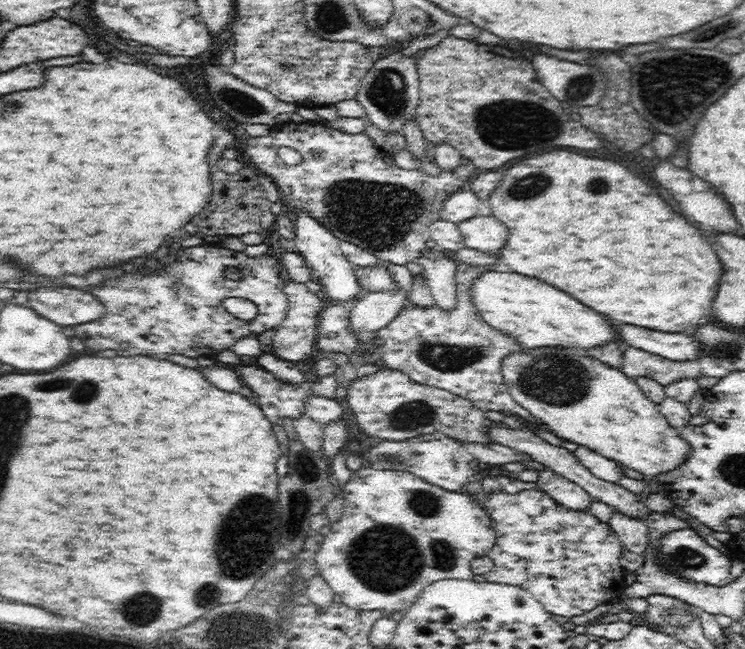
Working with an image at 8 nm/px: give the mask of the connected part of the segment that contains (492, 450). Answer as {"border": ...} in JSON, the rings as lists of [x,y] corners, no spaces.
{"border":[[[464,442],[462,445],[468,449],[472,455],[479,461],[488,464],[508,464],[508,462],[526,462],[532,460],[528,453],[518,451],[512,447],[496,443],[488,442]]]}

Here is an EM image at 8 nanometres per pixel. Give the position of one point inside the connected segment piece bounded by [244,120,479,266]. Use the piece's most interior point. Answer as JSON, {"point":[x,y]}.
{"point":[355,189]}

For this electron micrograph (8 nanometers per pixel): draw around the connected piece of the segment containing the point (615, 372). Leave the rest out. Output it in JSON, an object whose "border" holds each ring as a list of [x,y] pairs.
{"border":[[[552,346],[513,353],[503,361],[501,373],[514,401],[546,424],[556,436],[584,445],[624,467],[640,472],[646,478],[658,479],[658,476],[670,473],[680,467],[692,452],[688,441],[682,438],[678,429],[672,428],[660,412],[659,405],[649,401],[634,379],[628,378],[618,368],[600,363],[600,360],[590,360],[575,348]]]}

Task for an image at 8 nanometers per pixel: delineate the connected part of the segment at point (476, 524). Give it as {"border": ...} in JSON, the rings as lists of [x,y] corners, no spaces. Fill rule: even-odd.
{"border":[[[375,466],[362,468],[351,474],[351,479],[343,486],[344,514],[338,522],[331,525],[331,532],[320,538],[318,550],[314,554],[314,568],[316,572],[328,583],[328,586],[338,594],[341,602],[349,608],[366,611],[382,611],[385,614],[404,612],[420,596],[420,593],[437,580],[458,579],[472,580],[471,562],[475,558],[488,555],[489,550],[496,544],[496,529],[494,522],[488,516],[485,508],[478,502],[474,502],[472,494],[460,494],[462,491],[449,491],[430,484],[426,479],[412,474],[410,471],[384,470]]]}

